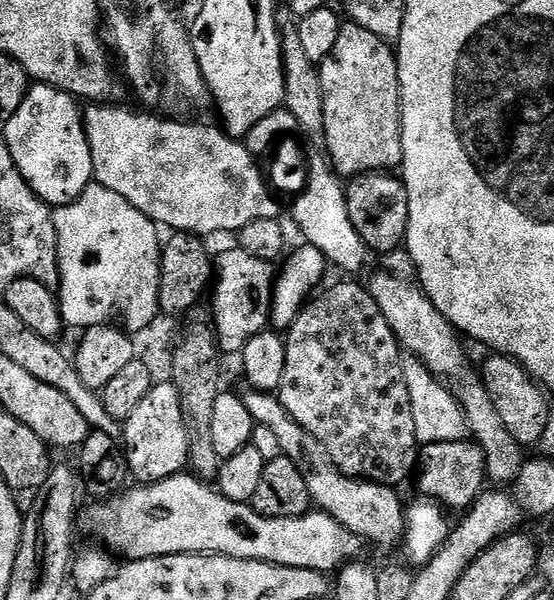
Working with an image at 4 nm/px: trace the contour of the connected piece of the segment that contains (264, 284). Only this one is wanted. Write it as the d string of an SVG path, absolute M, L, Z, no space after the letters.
M231 247L227 253L217 254L216 276L212 281L212 293L214 289L214 317L212 324L215 333L218 334L218 348L223 354L241 351L250 339L267 328L270 320L270 301L274 297L274 283L276 269L273 264L264 259L256 259L248 255L248 251Z

